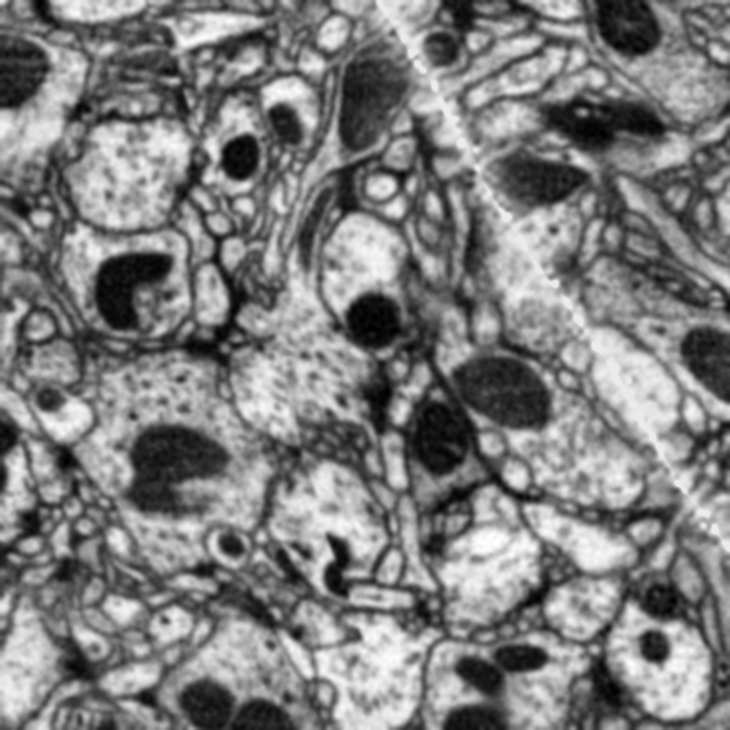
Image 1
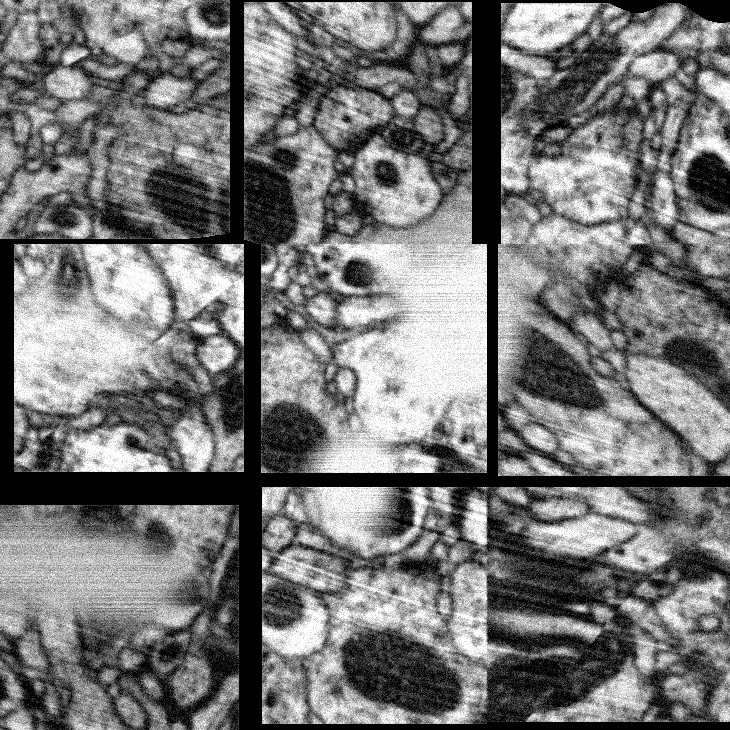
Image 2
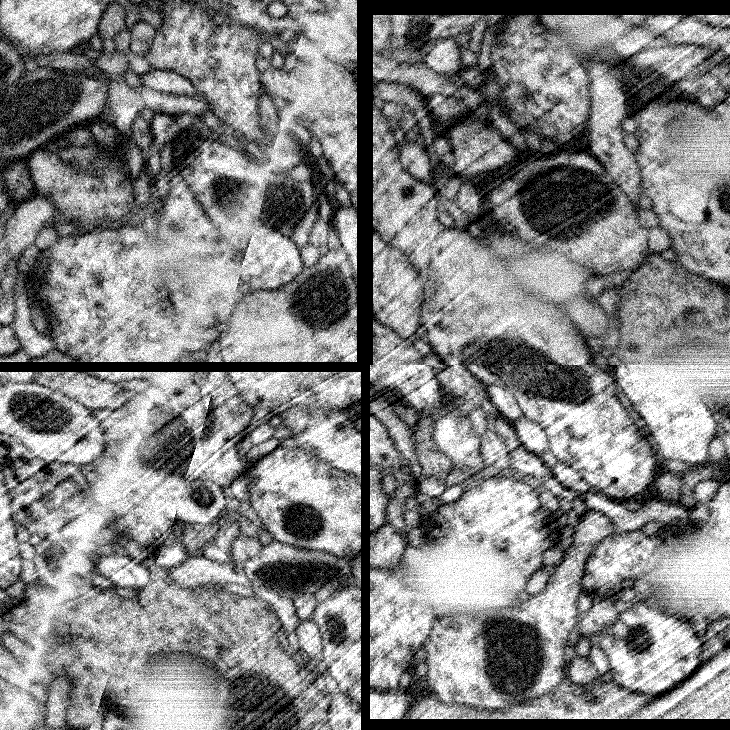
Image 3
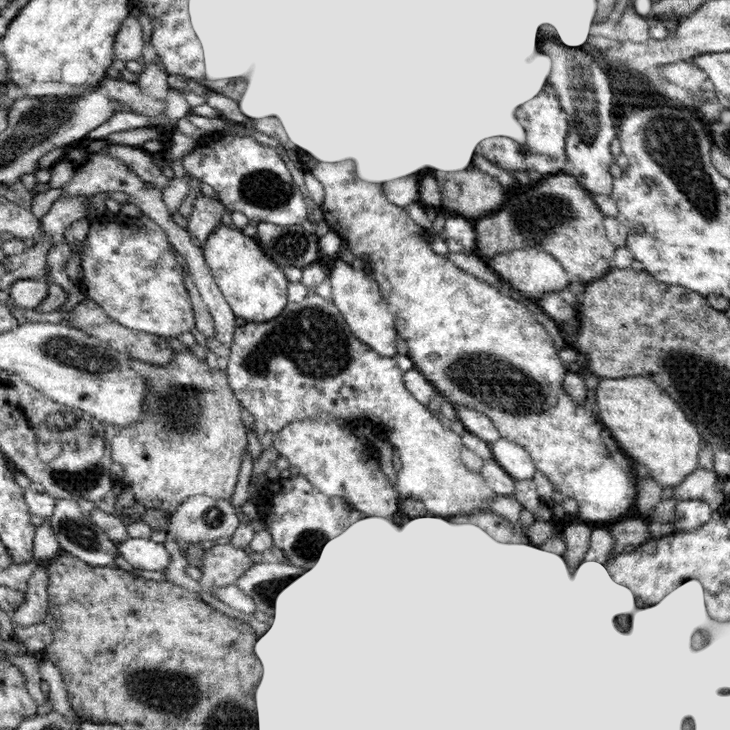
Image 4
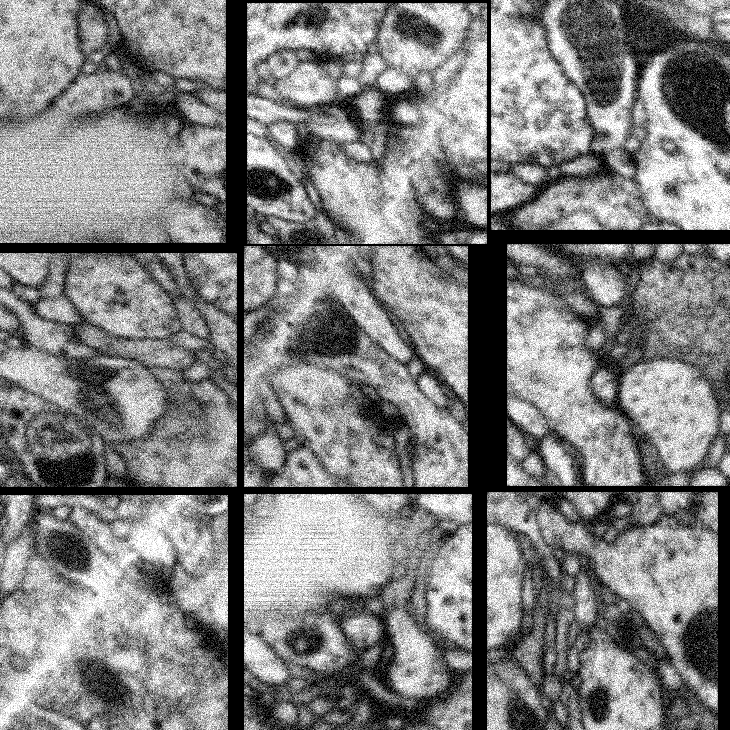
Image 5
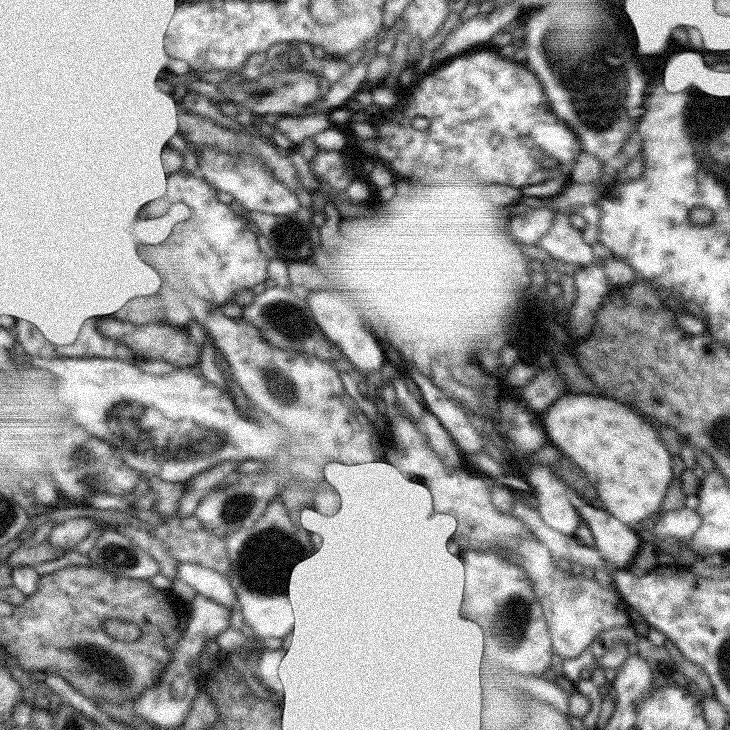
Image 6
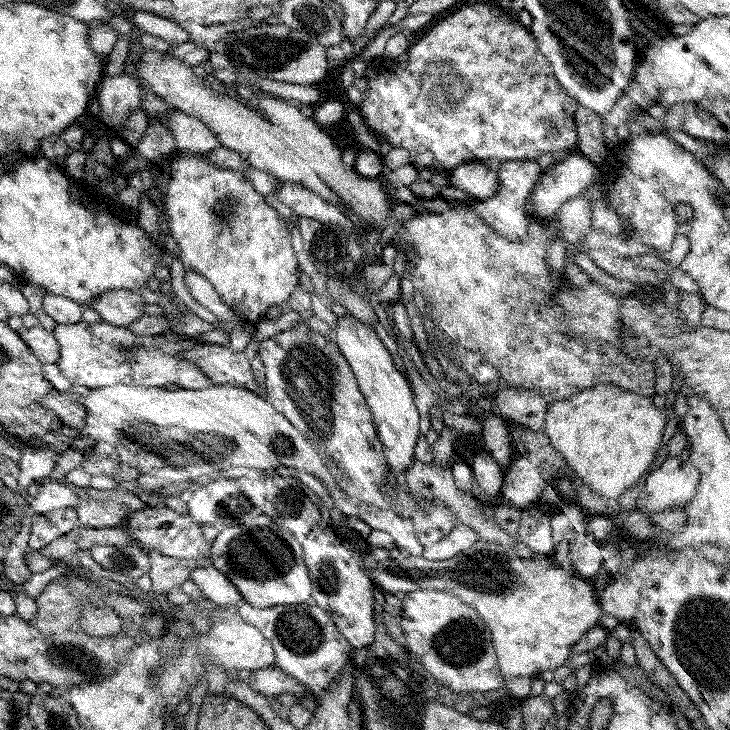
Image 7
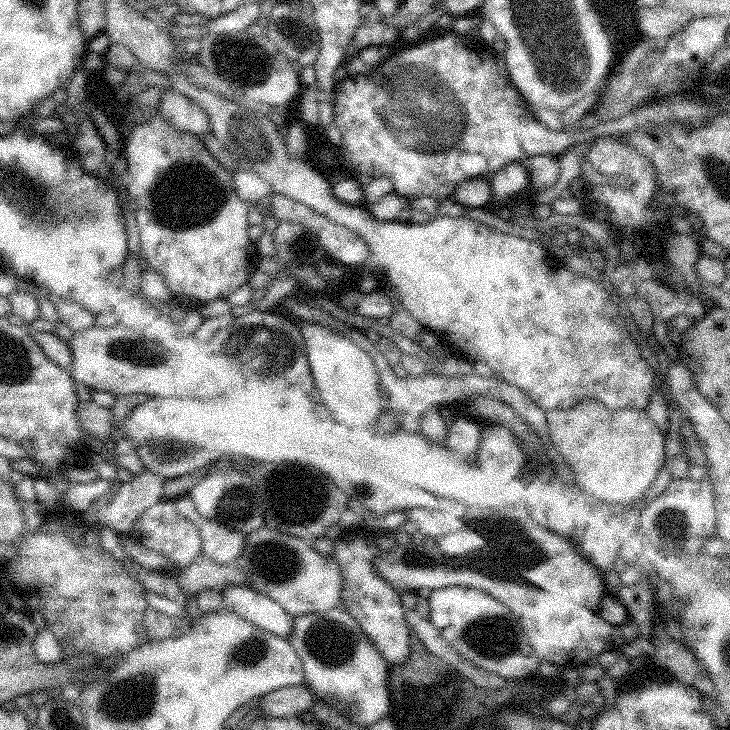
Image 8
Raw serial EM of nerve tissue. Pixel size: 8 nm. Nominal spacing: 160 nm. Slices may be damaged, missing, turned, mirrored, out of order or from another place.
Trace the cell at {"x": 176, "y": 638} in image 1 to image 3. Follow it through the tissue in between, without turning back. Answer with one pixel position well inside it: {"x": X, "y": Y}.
{"x": 198, "y": 570}

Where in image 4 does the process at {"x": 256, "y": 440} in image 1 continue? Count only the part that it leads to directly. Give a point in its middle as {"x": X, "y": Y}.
{"x": 191, "y": 447}

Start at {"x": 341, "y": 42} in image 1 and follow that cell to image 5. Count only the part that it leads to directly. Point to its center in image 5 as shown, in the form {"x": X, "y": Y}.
{"x": 311, "y": 85}

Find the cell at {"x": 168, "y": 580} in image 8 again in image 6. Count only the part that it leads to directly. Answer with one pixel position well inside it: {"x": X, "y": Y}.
{"x": 113, "y": 552}

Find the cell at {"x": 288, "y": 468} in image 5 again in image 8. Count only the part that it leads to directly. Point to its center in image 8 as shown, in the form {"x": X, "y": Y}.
{"x": 375, "y": 604}

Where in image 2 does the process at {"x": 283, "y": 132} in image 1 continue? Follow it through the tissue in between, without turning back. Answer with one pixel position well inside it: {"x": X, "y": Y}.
{"x": 9, "y": 612}

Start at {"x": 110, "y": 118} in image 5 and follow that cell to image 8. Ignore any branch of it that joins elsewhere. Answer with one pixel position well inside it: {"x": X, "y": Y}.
{"x": 172, "y": 106}

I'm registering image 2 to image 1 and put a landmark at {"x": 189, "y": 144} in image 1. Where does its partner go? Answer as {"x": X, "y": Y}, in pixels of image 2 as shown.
{"x": 648, "y": 125}

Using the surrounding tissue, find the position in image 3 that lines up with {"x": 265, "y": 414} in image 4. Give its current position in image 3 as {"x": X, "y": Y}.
{"x": 258, "y": 387}

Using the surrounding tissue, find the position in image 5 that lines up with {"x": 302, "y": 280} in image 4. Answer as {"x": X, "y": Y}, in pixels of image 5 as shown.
{"x": 288, "y": 271}

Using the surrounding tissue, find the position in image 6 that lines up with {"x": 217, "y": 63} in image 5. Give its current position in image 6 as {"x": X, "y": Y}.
{"x": 240, "y": 61}

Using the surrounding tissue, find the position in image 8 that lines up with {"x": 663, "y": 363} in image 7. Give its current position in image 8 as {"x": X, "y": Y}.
{"x": 647, "y": 368}

